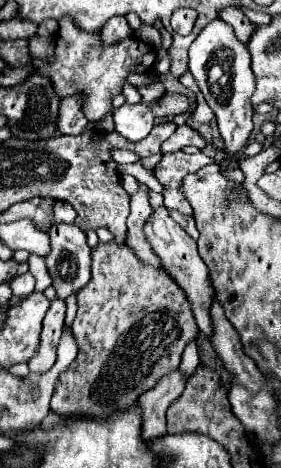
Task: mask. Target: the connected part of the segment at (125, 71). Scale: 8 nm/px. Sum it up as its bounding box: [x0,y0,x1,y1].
[48,20,156,122]

